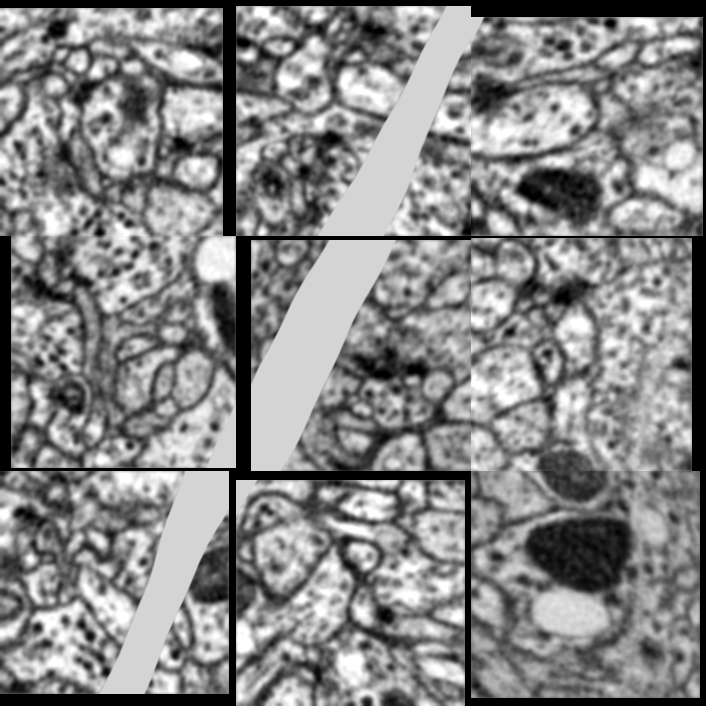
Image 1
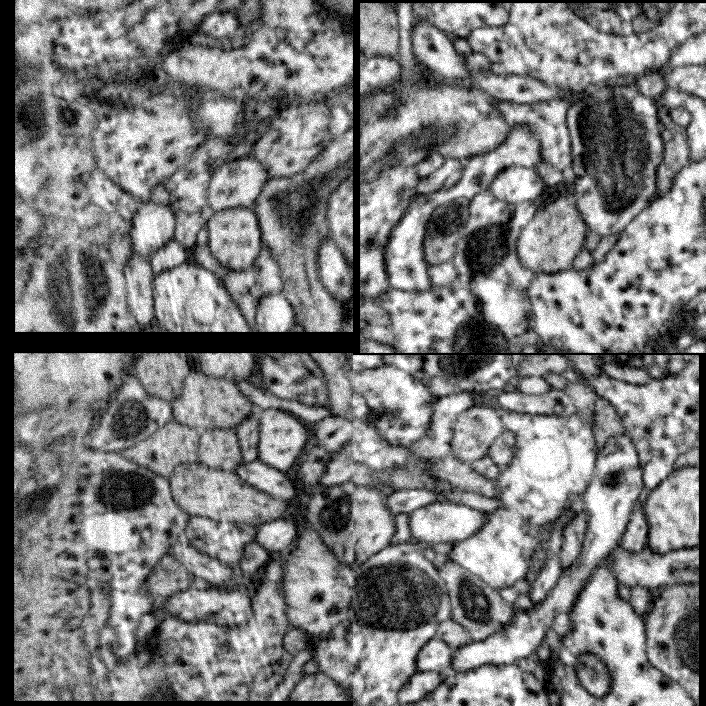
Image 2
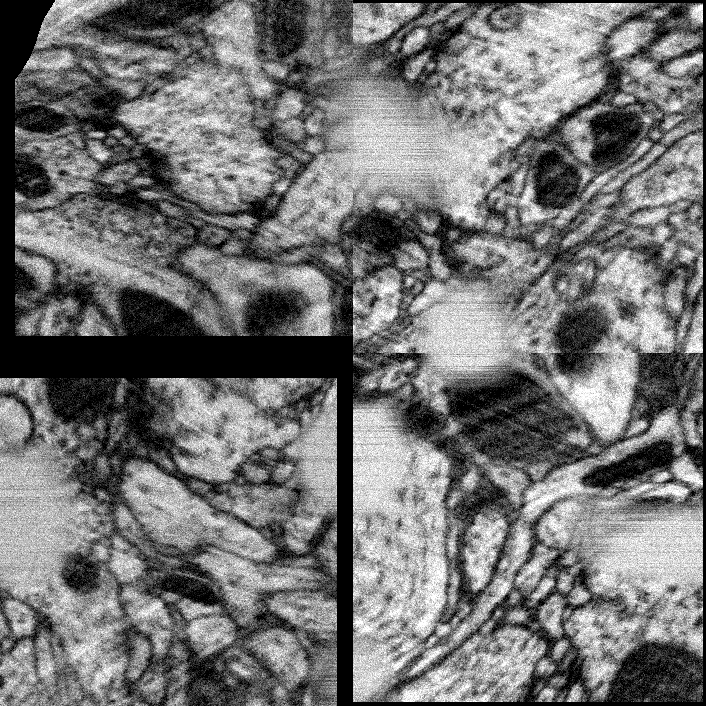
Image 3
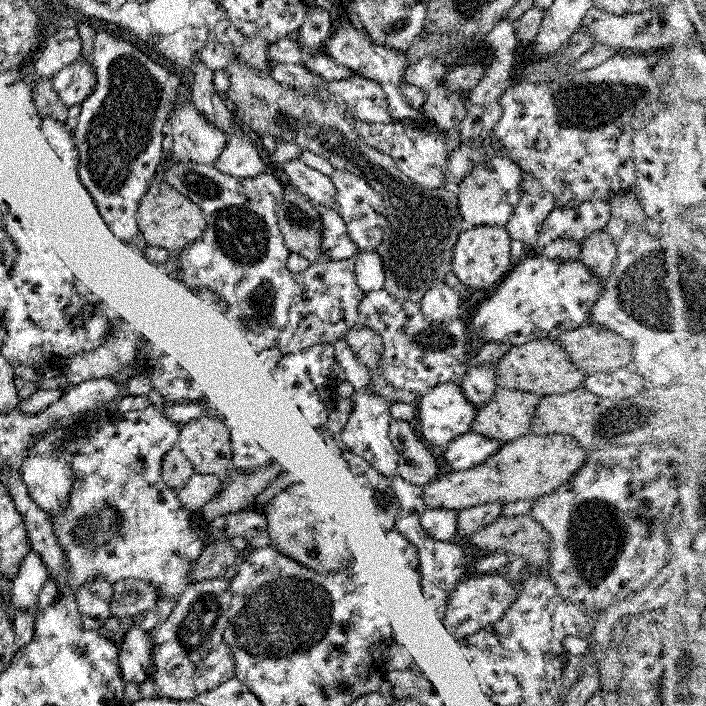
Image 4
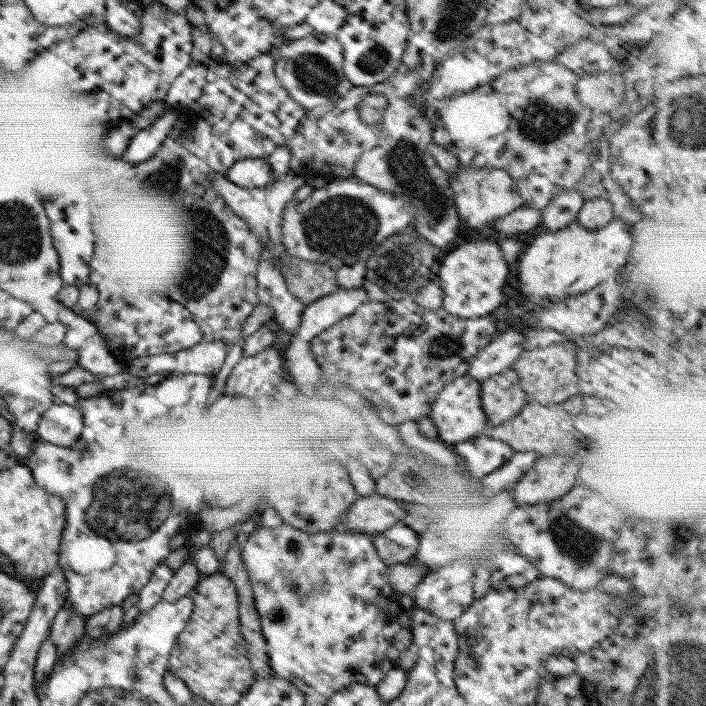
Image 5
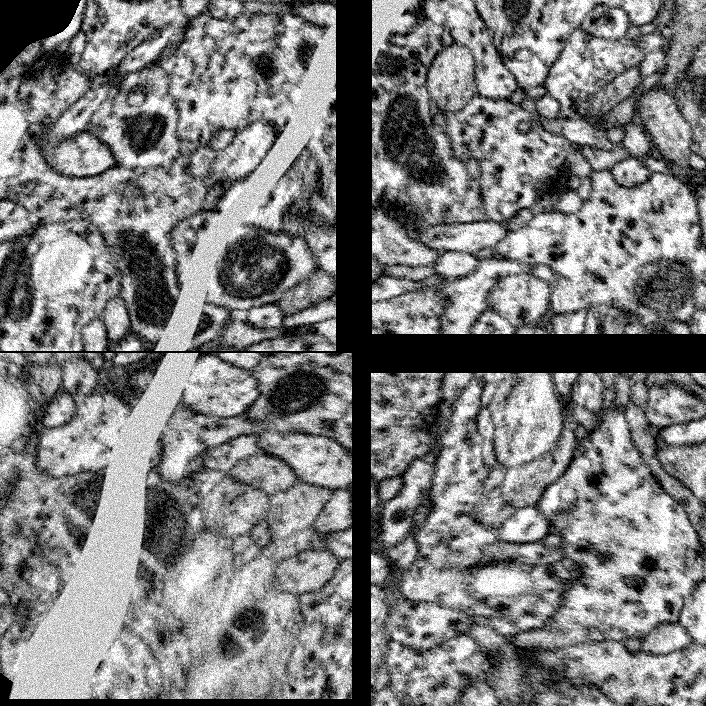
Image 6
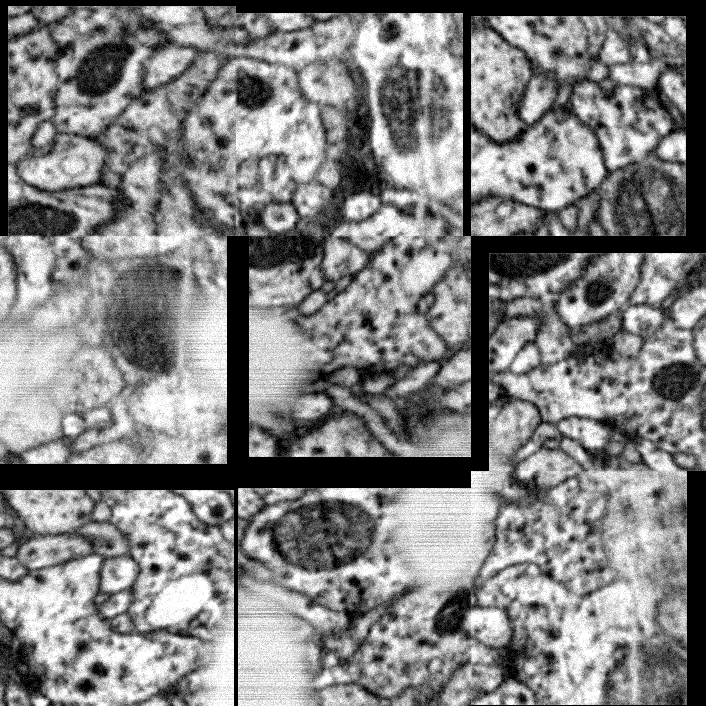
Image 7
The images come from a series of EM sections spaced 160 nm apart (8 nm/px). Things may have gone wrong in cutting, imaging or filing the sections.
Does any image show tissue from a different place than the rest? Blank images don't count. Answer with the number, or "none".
3

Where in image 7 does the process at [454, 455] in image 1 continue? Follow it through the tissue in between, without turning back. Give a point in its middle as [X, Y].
[92, 379]

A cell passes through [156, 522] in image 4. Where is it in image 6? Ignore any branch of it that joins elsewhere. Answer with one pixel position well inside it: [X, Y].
[640, 251]

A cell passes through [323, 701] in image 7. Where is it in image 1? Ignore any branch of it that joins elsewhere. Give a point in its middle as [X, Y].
[171, 212]

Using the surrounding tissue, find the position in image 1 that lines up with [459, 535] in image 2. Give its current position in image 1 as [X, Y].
[158, 481]

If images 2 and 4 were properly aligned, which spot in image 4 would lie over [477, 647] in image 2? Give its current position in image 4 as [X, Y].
[192, 683]

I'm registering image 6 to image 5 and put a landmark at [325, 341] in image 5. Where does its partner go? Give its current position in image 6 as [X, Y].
[395, 310]

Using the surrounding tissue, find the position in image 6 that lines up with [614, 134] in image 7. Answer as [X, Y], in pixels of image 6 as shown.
[692, 394]

